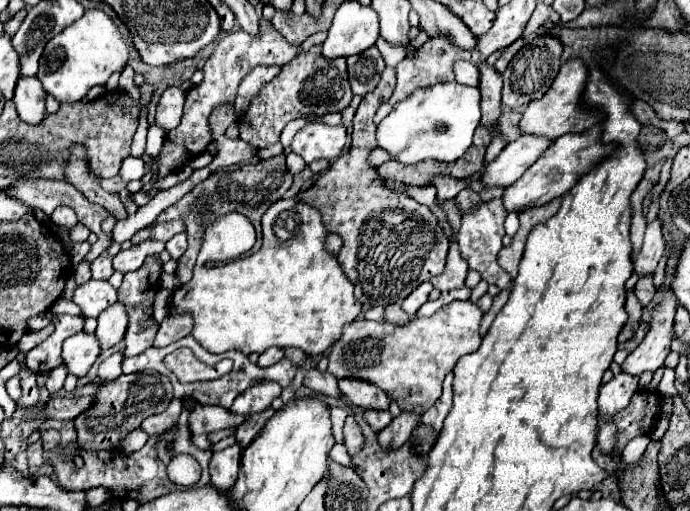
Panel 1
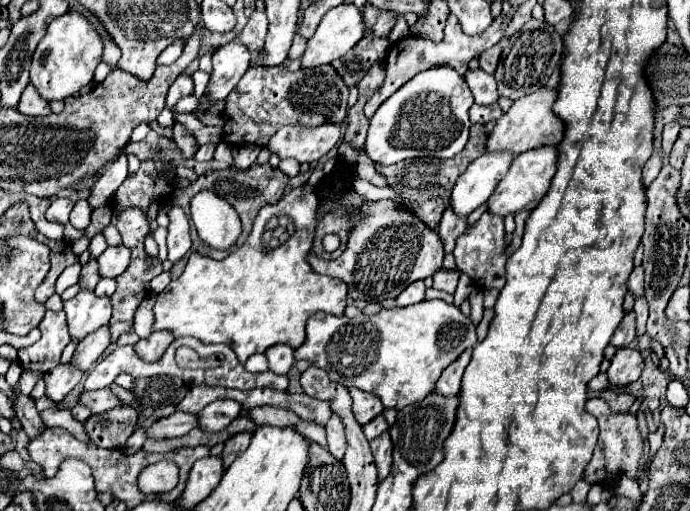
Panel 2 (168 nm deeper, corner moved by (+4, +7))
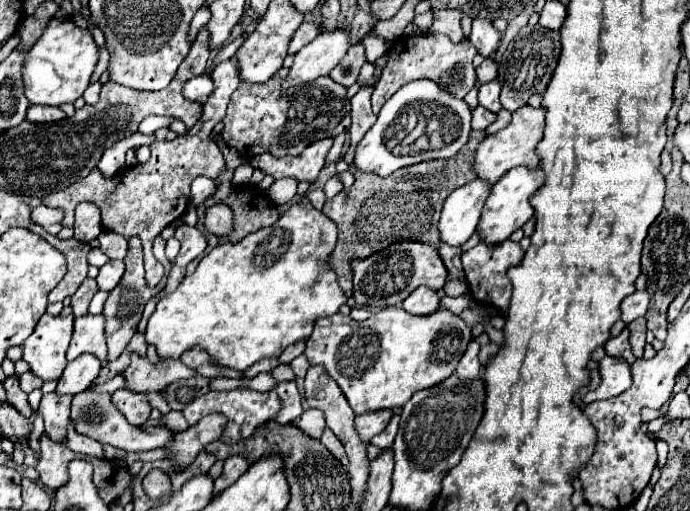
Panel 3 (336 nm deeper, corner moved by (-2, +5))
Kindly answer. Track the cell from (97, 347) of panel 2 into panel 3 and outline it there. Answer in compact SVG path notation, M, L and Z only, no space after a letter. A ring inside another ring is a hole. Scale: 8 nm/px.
M83 353L83 355L79 355L79 359L67 363L55 391L77 395L93 383L99 369L101 369L101 361L91 353Z

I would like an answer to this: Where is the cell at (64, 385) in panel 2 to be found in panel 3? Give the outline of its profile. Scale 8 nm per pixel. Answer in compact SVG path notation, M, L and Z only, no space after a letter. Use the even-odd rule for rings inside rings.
M57 393L43 395L39 411L45 419L45 431L47 435L51 435L51 439L65 441L71 401L73 401L73 395L57 395Z

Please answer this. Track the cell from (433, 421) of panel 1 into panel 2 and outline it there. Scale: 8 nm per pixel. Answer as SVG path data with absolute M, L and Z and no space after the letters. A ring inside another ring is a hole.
M465 349L465 351L459 355L459 359L453 361L453 363L443 371L443 375L439 377L439 381L437 381L437 385L435 385L437 393L441 393L441 395L445 395L445 397L453 397L453 395L459 393L459 389L461 389L461 377L463 377L463 371L465 371L469 359L471 359L471 349Z

